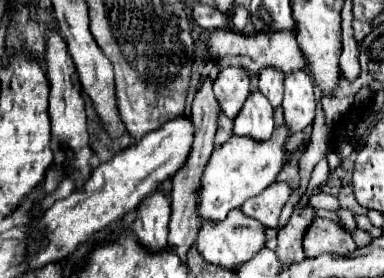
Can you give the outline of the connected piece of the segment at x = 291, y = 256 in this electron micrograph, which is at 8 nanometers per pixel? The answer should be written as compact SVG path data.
M312 206L294 210L290 220L278 228L278 248L276 254L282 262L300 262L304 260L302 250L302 238L308 230L308 224L312 224L316 216L316 210Z

